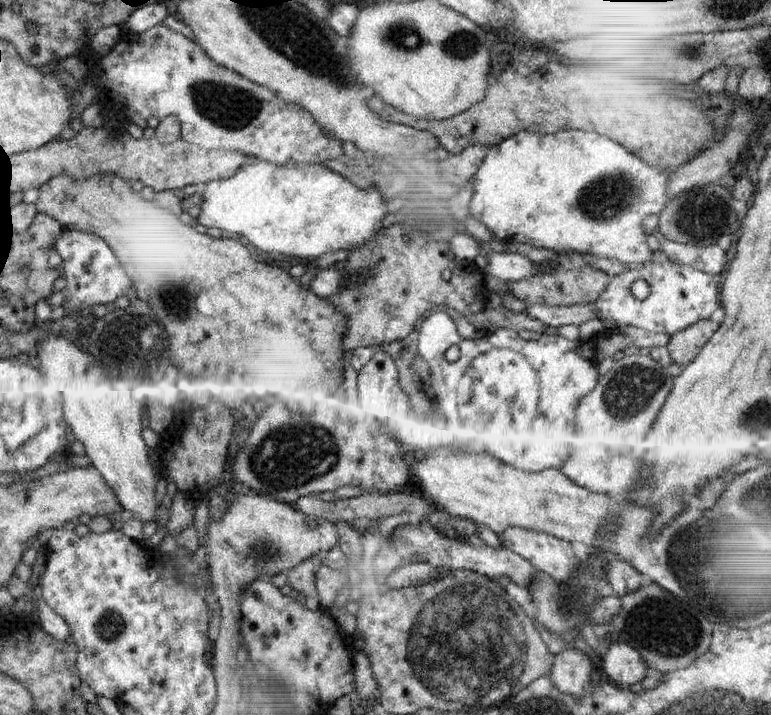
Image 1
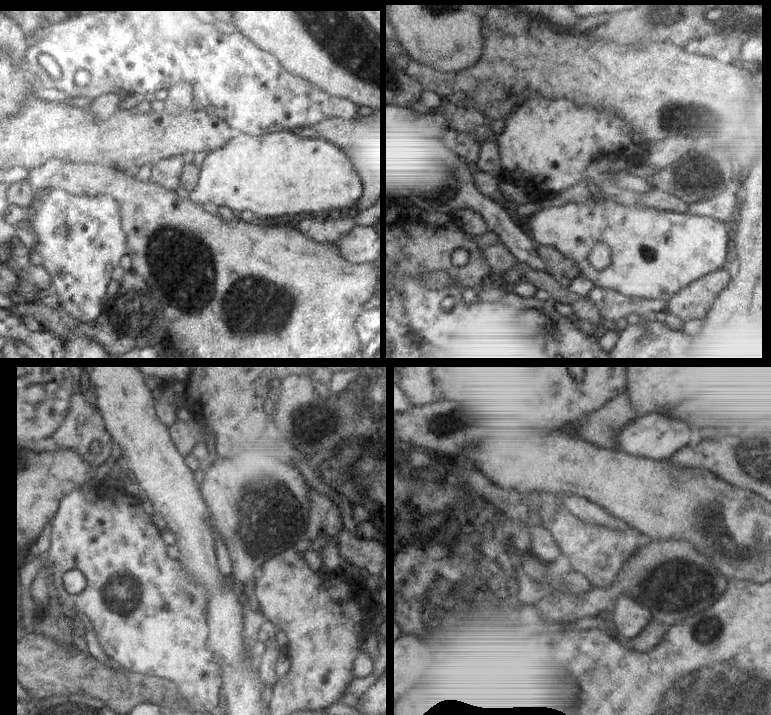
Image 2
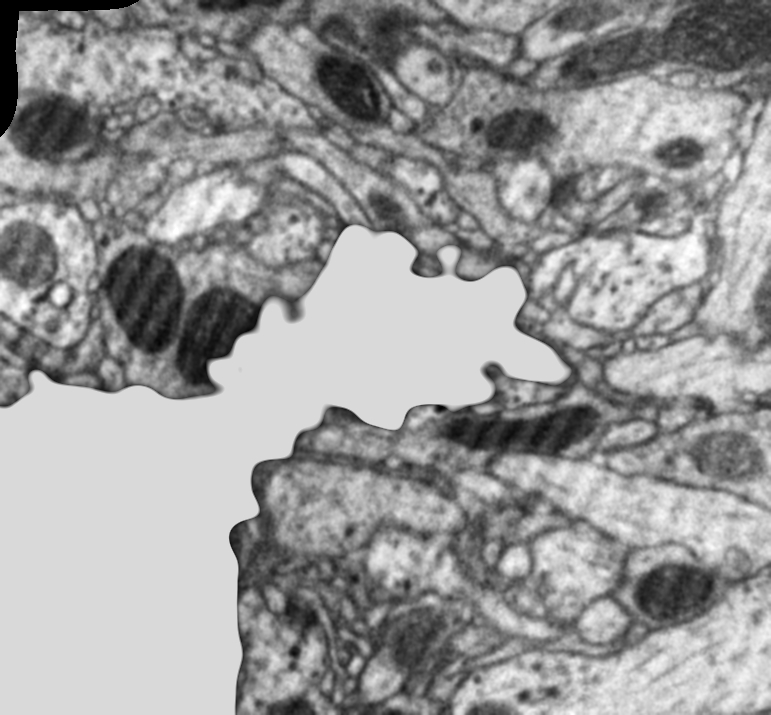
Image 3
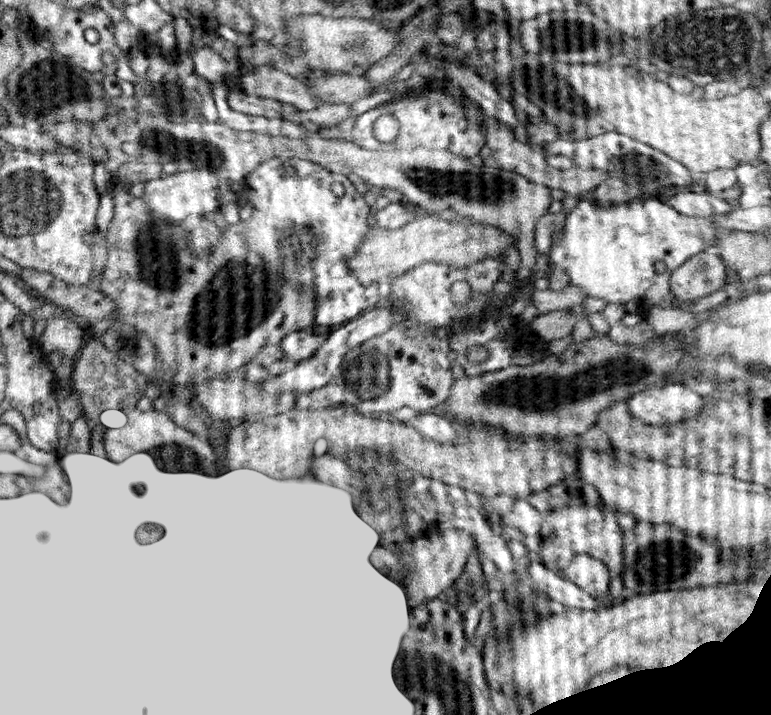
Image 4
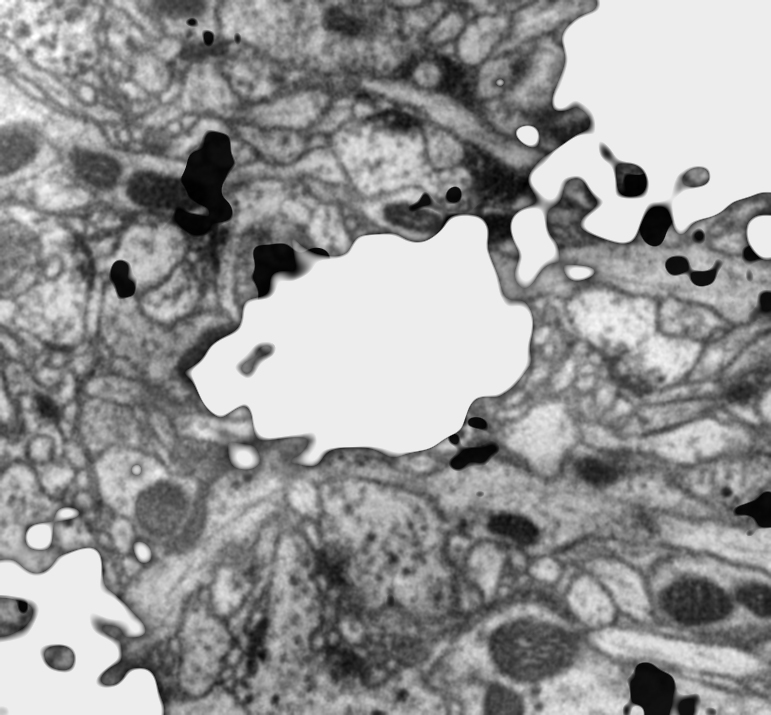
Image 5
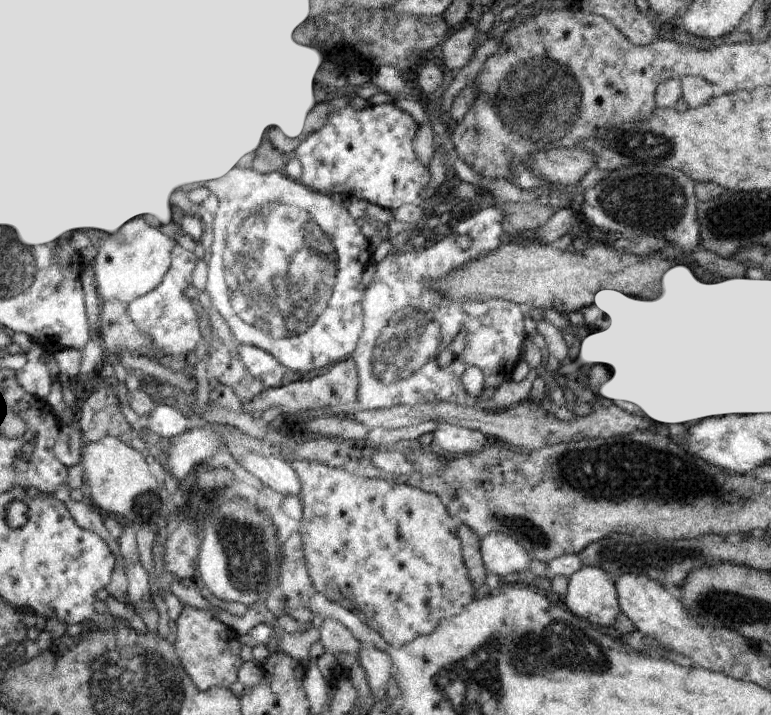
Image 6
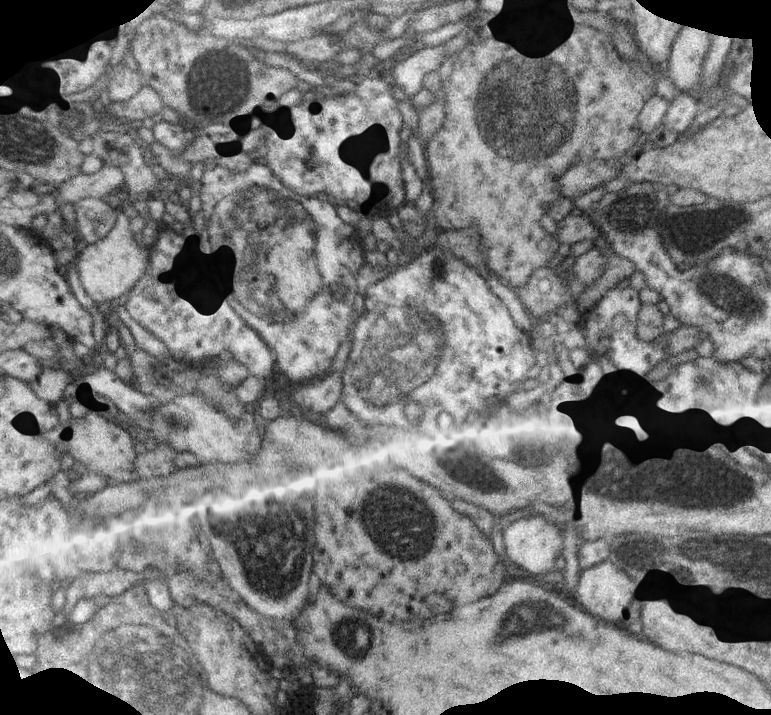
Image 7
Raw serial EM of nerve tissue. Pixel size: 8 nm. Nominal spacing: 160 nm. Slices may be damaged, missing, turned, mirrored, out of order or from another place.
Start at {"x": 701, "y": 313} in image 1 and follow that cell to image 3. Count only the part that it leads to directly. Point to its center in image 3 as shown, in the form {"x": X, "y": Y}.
{"x": 622, "y": 277}

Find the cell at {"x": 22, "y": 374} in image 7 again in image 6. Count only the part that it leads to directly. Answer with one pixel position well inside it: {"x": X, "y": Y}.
{"x": 36, "y": 378}

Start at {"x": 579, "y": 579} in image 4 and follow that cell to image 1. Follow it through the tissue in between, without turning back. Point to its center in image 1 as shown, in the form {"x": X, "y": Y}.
{"x": 626, "y": 667}

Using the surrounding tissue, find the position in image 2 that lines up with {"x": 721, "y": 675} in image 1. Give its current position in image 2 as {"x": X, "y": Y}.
{"x": 734, "y": 636}

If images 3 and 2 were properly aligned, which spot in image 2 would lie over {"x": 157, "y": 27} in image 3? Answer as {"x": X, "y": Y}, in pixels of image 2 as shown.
{"x": 188, "y": 15}

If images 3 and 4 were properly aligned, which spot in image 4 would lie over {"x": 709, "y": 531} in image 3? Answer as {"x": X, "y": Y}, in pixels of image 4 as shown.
{"x": 695, "y": 514}

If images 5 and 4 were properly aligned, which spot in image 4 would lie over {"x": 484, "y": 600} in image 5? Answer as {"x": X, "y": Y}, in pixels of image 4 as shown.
{"x": 484, "y": 552}

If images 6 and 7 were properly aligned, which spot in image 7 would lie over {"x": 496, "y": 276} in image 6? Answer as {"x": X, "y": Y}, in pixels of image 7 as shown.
{"x": 484, "y": 295}

